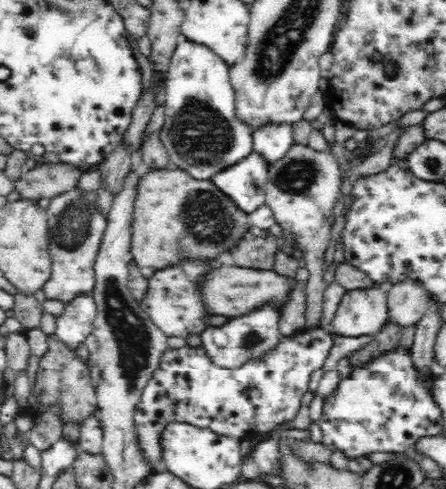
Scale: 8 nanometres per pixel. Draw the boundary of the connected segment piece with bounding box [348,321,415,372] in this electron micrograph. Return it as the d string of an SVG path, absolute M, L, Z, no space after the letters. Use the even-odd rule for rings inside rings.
M387 321L372 342L358 351L351 352L348 364L353 371L359 371L374 363L379 357L392 351L410 352L413 346L415 327L402 328Z

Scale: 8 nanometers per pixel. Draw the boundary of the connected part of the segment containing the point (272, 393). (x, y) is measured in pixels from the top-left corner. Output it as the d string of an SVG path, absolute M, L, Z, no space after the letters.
M325 328L305 331L302 335L285 339L264 359L248 362L237 370L218 368L206 357L202 346L169 349L162 358L160 367L153 373L151 382L146 384L142 403L138 406L136 431L140 435L142 449L152 461L153 468L162 469L162 448L159 448L159 432L170 421L190 423L198 428L210 429L216 434L236 438L250 438L253 434L272 431L278 424L292 421L302 406L302 397L308 392L312 373L318 372L333 346L333 338Z

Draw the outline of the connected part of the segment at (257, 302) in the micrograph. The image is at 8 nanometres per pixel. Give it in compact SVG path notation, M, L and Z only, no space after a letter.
M234 265L212 270L212 273L200 282L200 287L204 291L204 303L210 309L210 313L233 318L248 314L268 304L275 306L281 312L286 308L286 302L290 301L296 284L298 280L295 276L282 275L272 268L254 269L254 267Z

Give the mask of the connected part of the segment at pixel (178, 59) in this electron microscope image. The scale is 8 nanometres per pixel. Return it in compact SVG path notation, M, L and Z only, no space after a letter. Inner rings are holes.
M178 33L165 72L165 125L159 136L166 146L171 166L185 170L197 179L209 179L253 151L252 132L235 117L230 67L206 43L194 42L184 33Z

